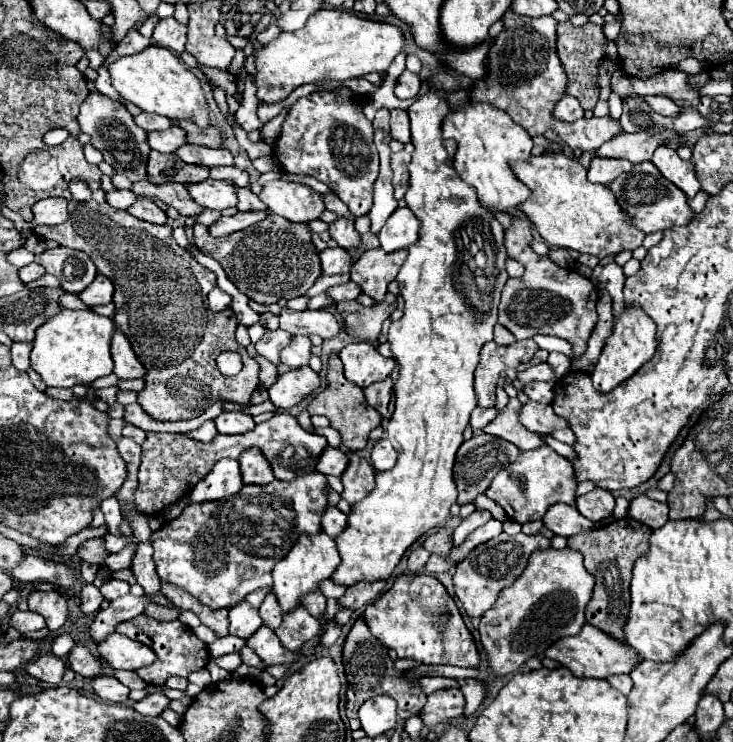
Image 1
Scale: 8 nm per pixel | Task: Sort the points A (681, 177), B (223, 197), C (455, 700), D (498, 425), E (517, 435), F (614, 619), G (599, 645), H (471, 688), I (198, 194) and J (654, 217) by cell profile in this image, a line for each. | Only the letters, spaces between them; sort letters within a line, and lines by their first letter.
A
B I
C
D E
F
G
H
J

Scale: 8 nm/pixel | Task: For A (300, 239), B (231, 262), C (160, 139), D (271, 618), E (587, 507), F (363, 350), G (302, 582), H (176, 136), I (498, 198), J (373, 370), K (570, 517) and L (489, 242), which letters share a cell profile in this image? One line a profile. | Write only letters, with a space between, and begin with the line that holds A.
A B
C H
D
E
F J
G
I
K
L

